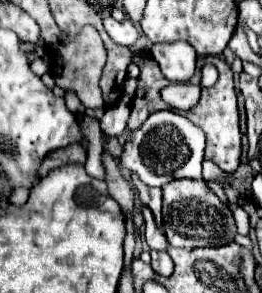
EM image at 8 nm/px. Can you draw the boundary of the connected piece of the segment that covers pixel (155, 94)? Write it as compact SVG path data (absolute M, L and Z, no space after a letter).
M137 53L135 61L141 67L141 75L139 75L137 93L135 93L133 103L131 103L131 117L129 117L129 123L127 123L129 129L141 127L143 121L155 111L161 111L161 109L171 109L173 111L173 107L169 107L161 99L159 91L165 85L169 85L169 81L165 77L161 77L161 71L159 71L157 63L153 61L153 57L149 57L145 53Z

